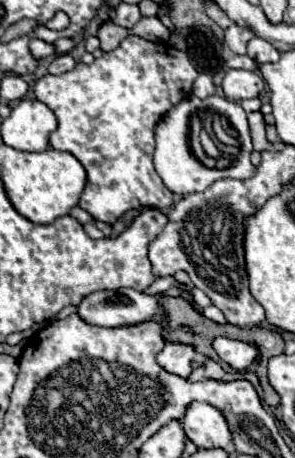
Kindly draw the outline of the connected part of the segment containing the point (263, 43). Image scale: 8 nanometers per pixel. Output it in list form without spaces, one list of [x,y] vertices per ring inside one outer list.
[[[253,38],[247,44],[247,56],[251,56],[251,60],[255,60],[257,64],[279,60],[279,52],[263,38]]]

